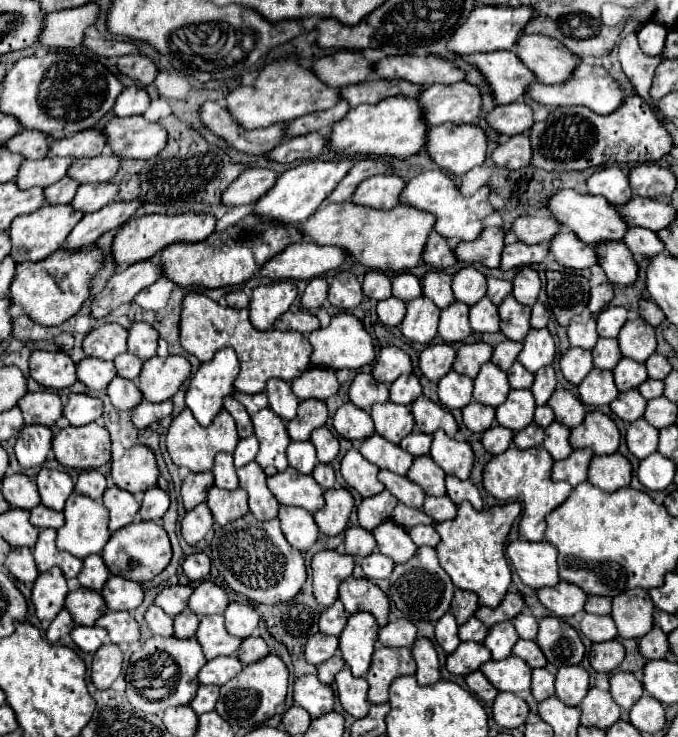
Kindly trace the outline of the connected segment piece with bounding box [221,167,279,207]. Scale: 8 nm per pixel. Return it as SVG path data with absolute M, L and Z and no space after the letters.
M251 167L231 183L231 187L223 193L221 201L227 207L255 203L259 201L259 197L263 197L263 193L267 193L267 189L271 189L271 185L275 185L275 177L279 177L279 173L275 173L273 169Z

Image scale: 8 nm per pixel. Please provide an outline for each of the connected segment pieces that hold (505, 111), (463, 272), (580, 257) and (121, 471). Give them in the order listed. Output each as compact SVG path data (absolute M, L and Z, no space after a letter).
M515 101L511 105L497 105L489 115L489 125L503 135L519 135L531 131L533 109L525 101Z
M463 267L453 275L453 293L455 299L467 305L475 305L487 293L485 275L475 267Z
M563 229L563 233L559 233L551 243L551 253L555 255L555 259L571 269L591 269L593 265L597 265L597 253L591 245L579 241L579 237L575 237L575 233L571 233L569 229Z
M135 445L125 451L119 461L111 463L111 481L119 489L127 489L131 495L139 495L157 485L155 455L145 445Z

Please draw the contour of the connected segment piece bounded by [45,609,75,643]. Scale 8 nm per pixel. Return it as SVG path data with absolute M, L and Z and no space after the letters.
M61 609L59 611L59 615L49 623L49 627L47 627L47 639L51 641L51 643L57 643L63 635L67 635L71 629L73 629L73 619L71 619L71 615L65 611L65 609Z

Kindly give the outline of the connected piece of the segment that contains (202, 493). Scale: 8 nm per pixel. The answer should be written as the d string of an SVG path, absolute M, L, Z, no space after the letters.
M189 473L181 483L181 497L185 511L191 511L195 505L203 503L207 499L207 491L213 485L213 473Z

